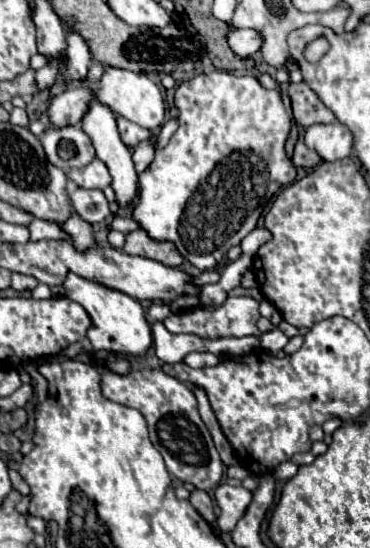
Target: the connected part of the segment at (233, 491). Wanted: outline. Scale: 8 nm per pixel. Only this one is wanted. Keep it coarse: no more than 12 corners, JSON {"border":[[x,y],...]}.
{"border":[[220,484],[216,502],[220,532],[232,532],[252,504],[252,492]]}

